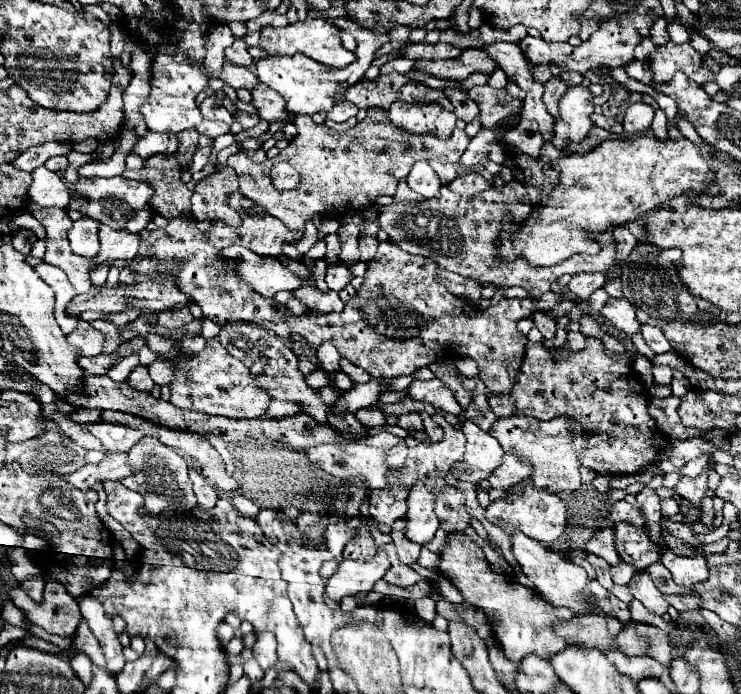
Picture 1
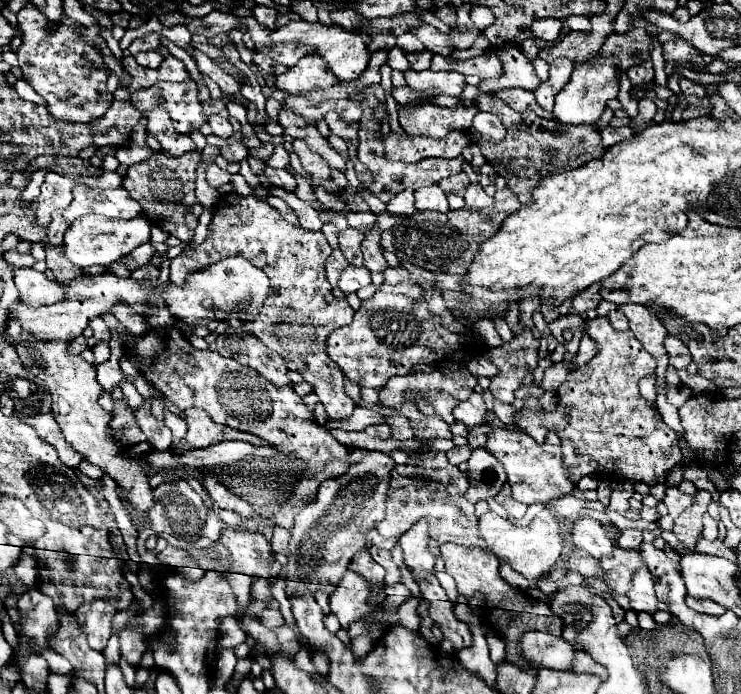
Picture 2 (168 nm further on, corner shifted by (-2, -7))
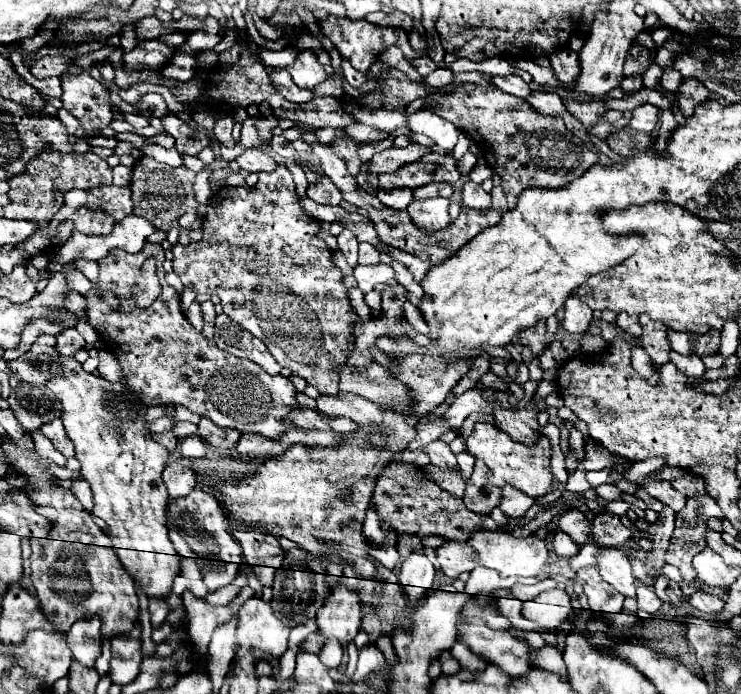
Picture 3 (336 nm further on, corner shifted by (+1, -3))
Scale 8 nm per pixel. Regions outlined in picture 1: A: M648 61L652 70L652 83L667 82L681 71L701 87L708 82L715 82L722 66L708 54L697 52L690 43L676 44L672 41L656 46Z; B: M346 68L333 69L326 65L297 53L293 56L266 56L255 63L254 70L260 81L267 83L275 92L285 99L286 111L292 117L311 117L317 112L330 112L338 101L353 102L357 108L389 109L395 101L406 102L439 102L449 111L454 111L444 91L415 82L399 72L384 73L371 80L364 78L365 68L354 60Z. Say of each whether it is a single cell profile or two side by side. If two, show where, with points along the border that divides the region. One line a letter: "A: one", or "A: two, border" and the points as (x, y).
A: one
B: two, border (363, 78), (346, 88), (337, 97), (338, 100)

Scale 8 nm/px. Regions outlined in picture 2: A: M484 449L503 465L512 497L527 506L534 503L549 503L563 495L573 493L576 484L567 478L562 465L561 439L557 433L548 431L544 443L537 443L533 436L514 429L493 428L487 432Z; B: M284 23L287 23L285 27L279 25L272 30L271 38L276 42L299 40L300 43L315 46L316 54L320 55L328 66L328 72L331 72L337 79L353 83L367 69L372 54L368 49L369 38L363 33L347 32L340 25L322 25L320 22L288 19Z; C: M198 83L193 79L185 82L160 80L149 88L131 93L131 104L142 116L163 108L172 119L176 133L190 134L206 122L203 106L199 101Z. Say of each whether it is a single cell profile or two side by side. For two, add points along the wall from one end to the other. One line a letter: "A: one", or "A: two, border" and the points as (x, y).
A: one
B: one
C: one

